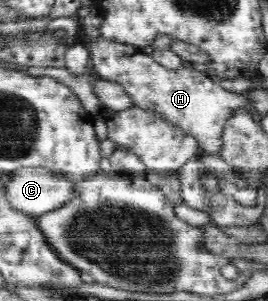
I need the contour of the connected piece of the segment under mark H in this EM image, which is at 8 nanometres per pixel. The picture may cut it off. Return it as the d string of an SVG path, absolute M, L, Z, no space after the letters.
M99 37L90 41L87 47L90 67L98 79L123 86L125 93L133 99L134 107L153 111L169 124L181 128L185 135L197 140L201 152L218 155L225 123L236 110L243 109L251 103L246 97L246 92L238 94L226 91L205 72L183 67L169 70L158 65L150 55L131 49L126 44Z

